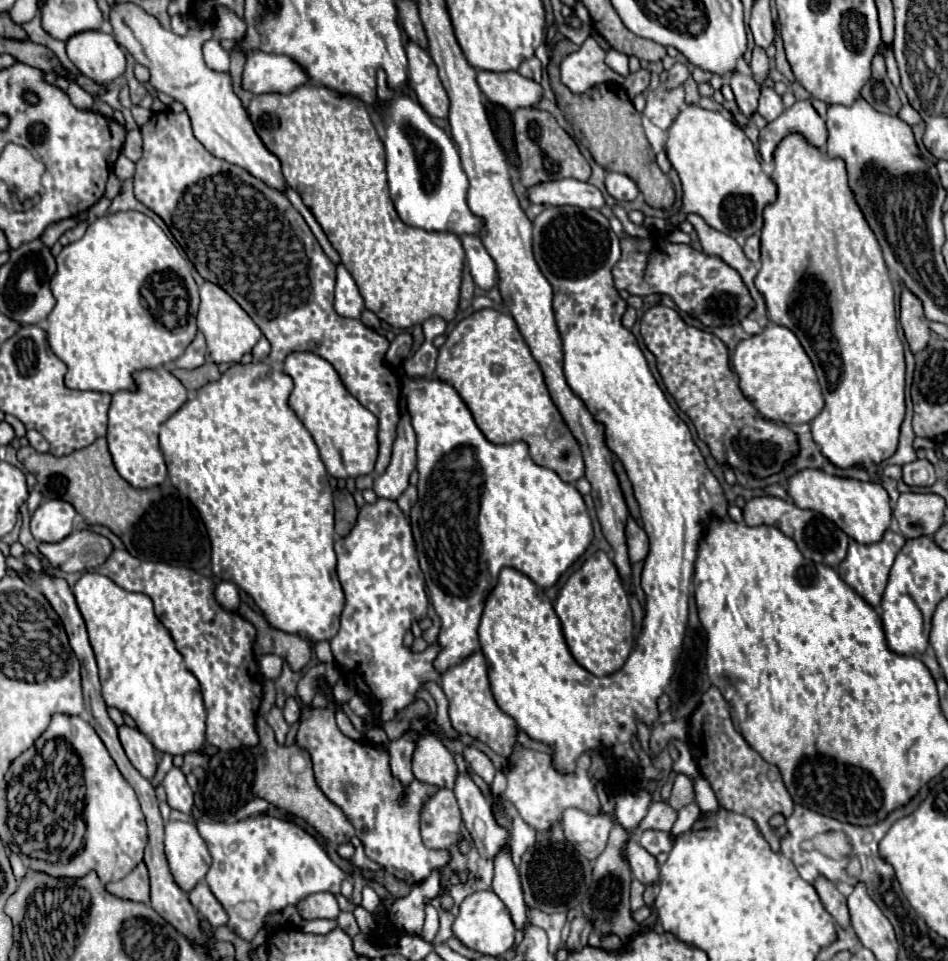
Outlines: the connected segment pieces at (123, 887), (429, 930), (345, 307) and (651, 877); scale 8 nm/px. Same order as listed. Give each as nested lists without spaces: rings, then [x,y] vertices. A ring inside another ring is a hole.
[[[141,862],[133,872],[129,872],[123,880],[107,884],[107,890],[119,898],[149,904],[149,874],[145,864]]]
[[[427,914],[427,918],[425,918],[425,926],[423,926],[423,934],[421,934],[421,938],[423,938],[425,942],[431,942],[431,940],[435,938],[435,934],[437,934],[437,930],[439,930],[439,918],[437,918],[437,914],[435,914],[435,916],[431,916],[431,918],[429,918],[429,914]]]
[[[337,264],[337,282],[335,282],[335,310],[345,318],[359,318],[365,310],[363,298],[357,290],[355,280],[345,270],[343,264]]]
[[[633,838],[623,846],[623,856],[629,862],[633,876],[641,884],[657,884],[659,866],[657,866],[655,858],[645,848],[641,848]]]

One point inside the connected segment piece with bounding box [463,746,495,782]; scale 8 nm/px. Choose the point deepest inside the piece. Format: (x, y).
(480, 764)

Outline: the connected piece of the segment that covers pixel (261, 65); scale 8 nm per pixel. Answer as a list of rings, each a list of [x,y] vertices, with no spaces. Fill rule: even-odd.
[[[249,52],[245,56],[241,88],[251,94],[281,92],[287,94],[307,82],[303,68],[289,56]]]

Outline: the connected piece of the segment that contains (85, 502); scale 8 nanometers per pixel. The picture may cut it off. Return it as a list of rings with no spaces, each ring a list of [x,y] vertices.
[[[99,438],[95,444],[61,458],[49,452],[35,452],[31,446],[23,446],[17,450],[17,458],[25,470],[35,476],[47,498],[69,502],[87,524],[107,526],[121,538],[131,556],[139,560],[185,566],[197,572],[209,566],[211,544],[193,504],[171,484],[149,490],[137,490],[127,484],[113,466],[105,438]]]

